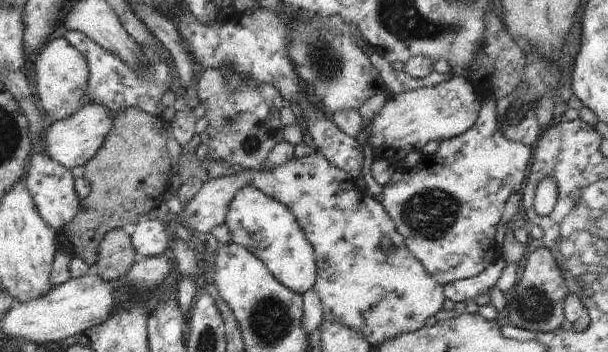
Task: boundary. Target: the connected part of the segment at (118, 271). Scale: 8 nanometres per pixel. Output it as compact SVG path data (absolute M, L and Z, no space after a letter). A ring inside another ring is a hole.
M123 227L110 230L100 242L95 264L98 275L106 281L119 282L136 263L135 254L132 238Z

